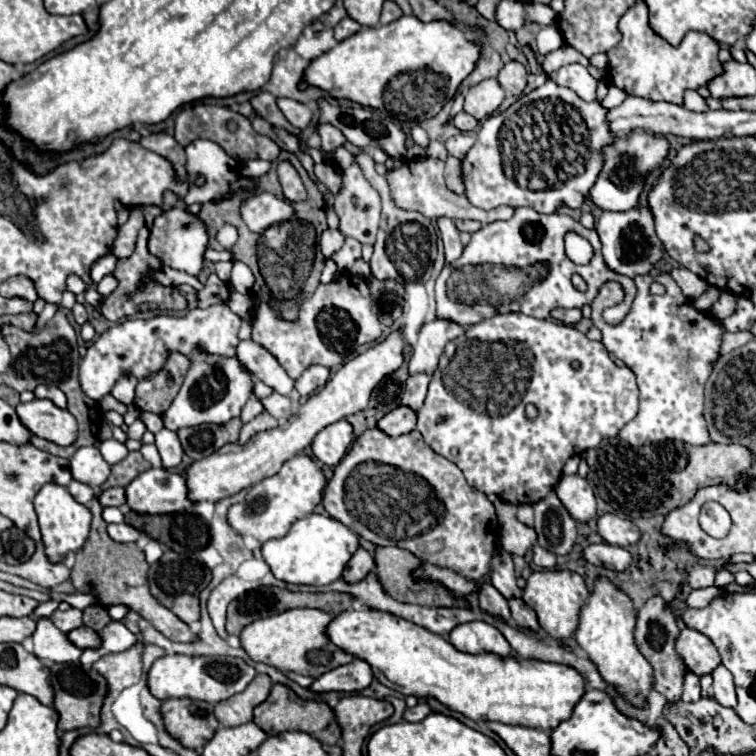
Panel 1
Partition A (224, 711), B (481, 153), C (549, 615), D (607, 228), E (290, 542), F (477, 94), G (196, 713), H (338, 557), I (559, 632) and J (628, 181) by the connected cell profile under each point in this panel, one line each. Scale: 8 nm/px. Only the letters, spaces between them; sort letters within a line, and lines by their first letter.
A
B
C I
D
E H
F
G
J

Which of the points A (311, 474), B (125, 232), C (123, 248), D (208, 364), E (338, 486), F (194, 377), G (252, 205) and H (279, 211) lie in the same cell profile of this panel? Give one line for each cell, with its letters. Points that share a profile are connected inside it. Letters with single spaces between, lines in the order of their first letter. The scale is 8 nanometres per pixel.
A
B C
D F
E
G H

